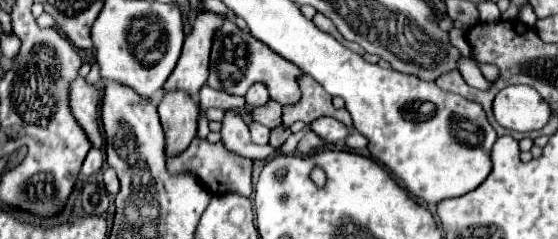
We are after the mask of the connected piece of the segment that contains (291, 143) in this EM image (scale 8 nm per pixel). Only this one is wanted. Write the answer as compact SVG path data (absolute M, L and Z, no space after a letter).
M307 125L302 131L296 134L290 135L290 137L285 141L285 143L281 147L281 151L284 154L289 154L295 151L299 140L303 138L303 136L310 131L310 126Z

